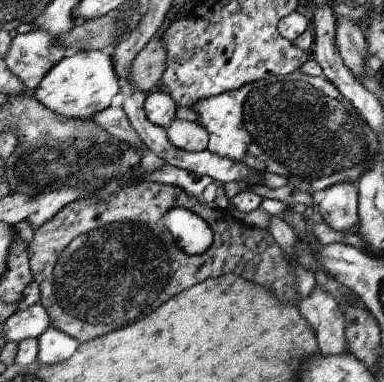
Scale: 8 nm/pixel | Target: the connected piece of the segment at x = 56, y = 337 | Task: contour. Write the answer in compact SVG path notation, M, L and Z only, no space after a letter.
M48 326L36 337L37 356L41 364L55 364L70 357L77 348L78 342L69 335Z

